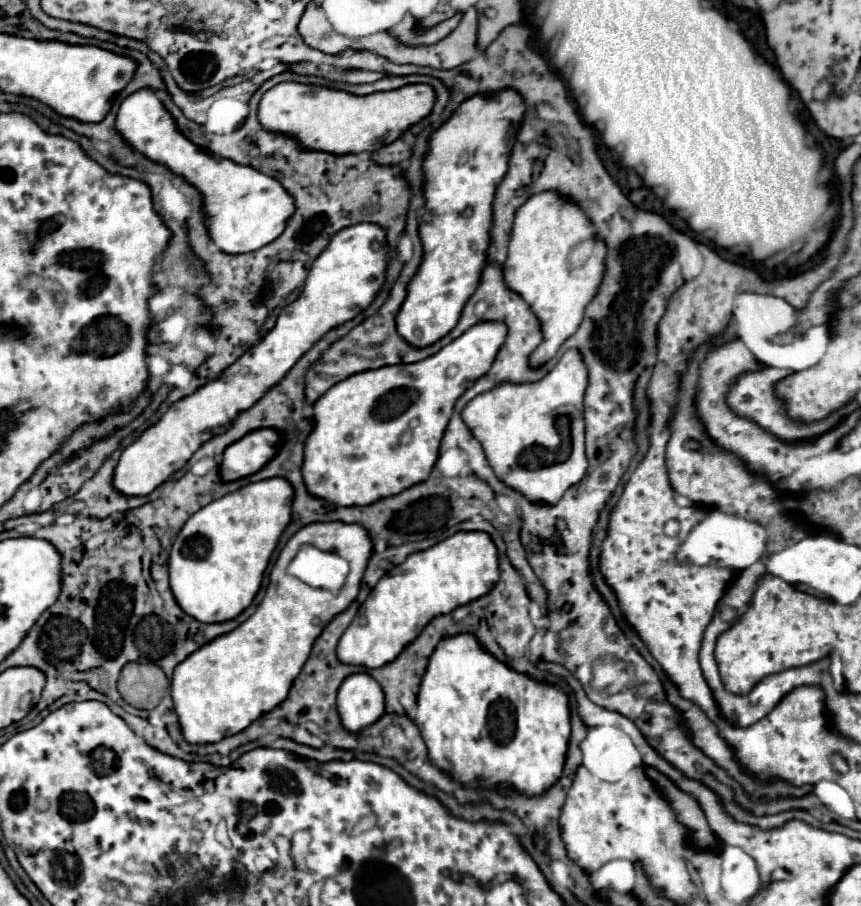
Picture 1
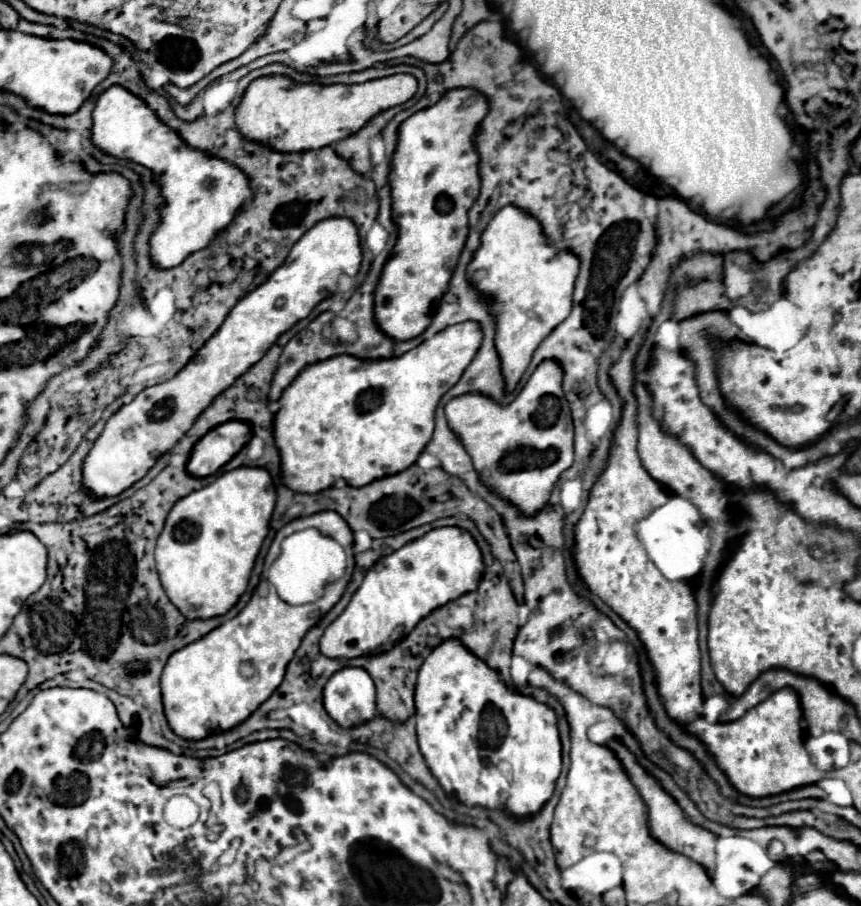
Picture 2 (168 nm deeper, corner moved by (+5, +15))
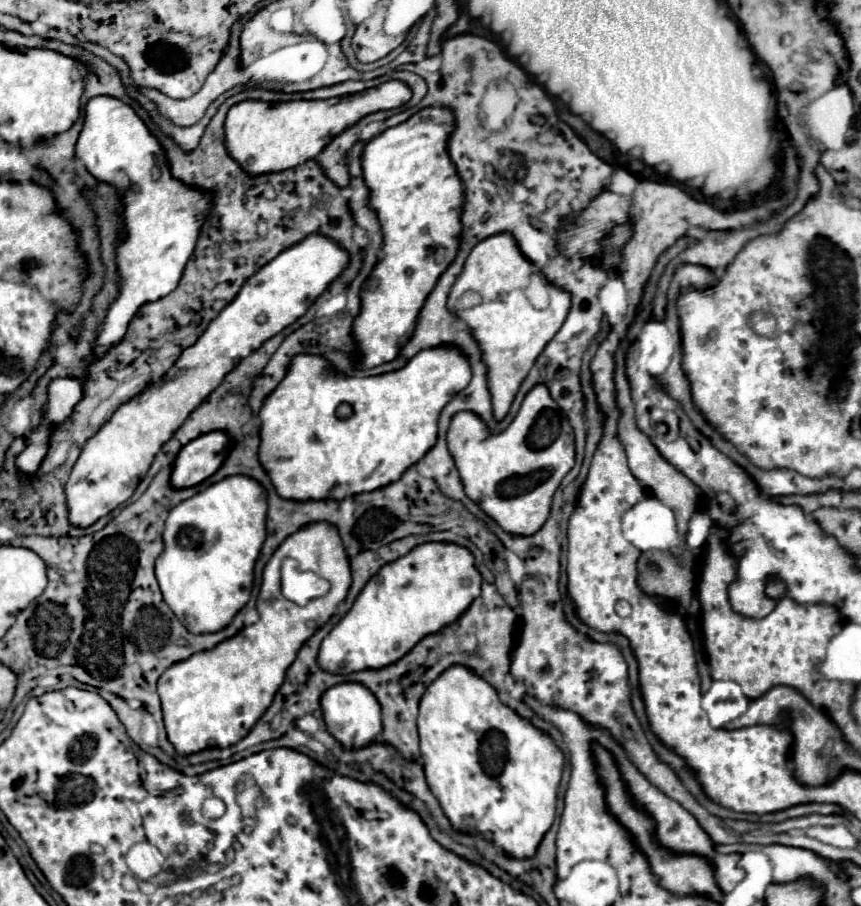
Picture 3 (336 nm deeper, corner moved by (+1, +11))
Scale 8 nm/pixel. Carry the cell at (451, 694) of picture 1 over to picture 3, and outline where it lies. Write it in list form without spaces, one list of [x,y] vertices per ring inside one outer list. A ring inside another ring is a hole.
[[[461,664],[447,668],[447,672],[443,672],[437,680],[433,680],[429,684],[427,692],[423,694],[421,704],[419,704],[419,738],[421,738],[421,756],[423,756],[427,784],[431,788],[431,792],[435,794],[435,798],[441,802],[441,808],[447,814],[447,818],[451,820],[451,824],[463,832],[491,832],[493,842],[509,856],[515,856],[515,858],[533,856],[543,834],[551,828],[551,824],[555,820],[557,786],[563,776],[563,752],[559,750],[555,740],[549,734],[545,734],[543,730],[539,730],[537,726],[533,726],[527,718],[519,716],[513,708],[507,708],[505,704],[501,704],[495,688],[487,680],[483,680],[481,676],[475,676],[475,672],[471,672],[471,668],[463,668]]]

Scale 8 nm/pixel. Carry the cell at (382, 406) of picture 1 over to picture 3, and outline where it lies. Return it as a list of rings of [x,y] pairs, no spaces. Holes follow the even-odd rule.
[[[451,344],[447,346],[439,346],[439,348],[427,348],[423,352],[419,352],[417,356],[413,356],[403,368],[395,370],[395,372],[387,372],[387,374],[379,374],[379,376],[343,376],[339,374],[335,368],[331,368],[331,364],[327,364],[327,360],[323,360],[323,356],[311,356],[311,354],[299,354],[291,360],[291,366],[287,370],[287,376],[283,378],[283,382],[273,390],[273,394],[267,396],[267,400],[263,402],[263,408],[259,412],[259,420],[261,420],[261,448],[259,448],[259,460],[263,464],[263,468],[267,470],[275,490],[279,496],[287,498],[287,500],[323,500],[323,498],[335,498],[335,500],[343,500],[347,496],[353,494],[361,494],[361,492],[371,492],[377,490],[381,486],[387,486],[395,480],[401,478],[401,474],[417,464],[433,446],[437,440],[437,420],[439,414],[443,410],[443,406],[457,394],[461,392],[471,380],[471,366],[467,364],[467,356],[463,356],[463,352],[459,352],[459,348],[451,348]],[[339,404],[349,404],[353,408],[353,414],[349,418],[339,418],[335,414],[335,410],[339,408]]]

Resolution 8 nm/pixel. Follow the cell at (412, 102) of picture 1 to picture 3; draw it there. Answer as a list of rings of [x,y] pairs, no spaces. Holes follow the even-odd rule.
[[[389,80],[357,94],[327,100],[289,100],[275,104],[263,100],[243,100],[235,104],[227,114],[227,148],[231,156],[245,168],[245,172],[253,176],[265,172],[281,172],[317,158],[335,136],[357,124],[367,114],[401,108],[409,100],[411,88],[407,88],[407,84],[401,80]]]

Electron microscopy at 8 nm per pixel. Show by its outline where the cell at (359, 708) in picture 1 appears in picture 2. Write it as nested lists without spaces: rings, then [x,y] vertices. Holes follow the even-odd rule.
[[[343,668],[323,688],[323,706],[341,726],[353,728],[377,716],[375,684],[363,668]]]

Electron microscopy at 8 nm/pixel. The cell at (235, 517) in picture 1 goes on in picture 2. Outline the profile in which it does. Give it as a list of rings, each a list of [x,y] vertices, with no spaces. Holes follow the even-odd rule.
[[[235,468],[215,482],[181,498],[169,512],[157,540],[155,566],[171,604],[187,620],[223,616],[247,590],[263,538],[275,508],[275,488],[263,468]]]

